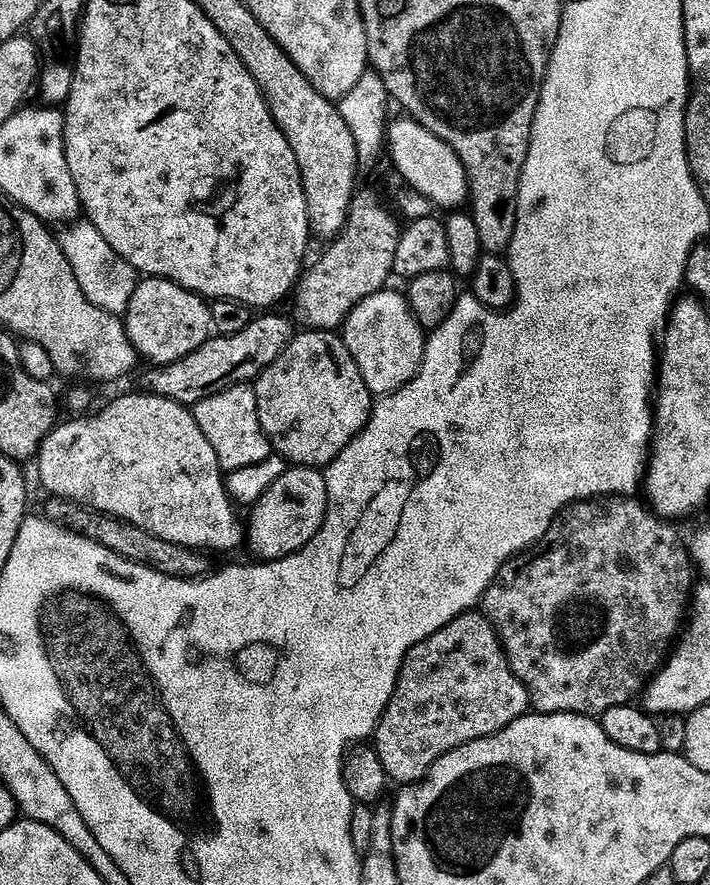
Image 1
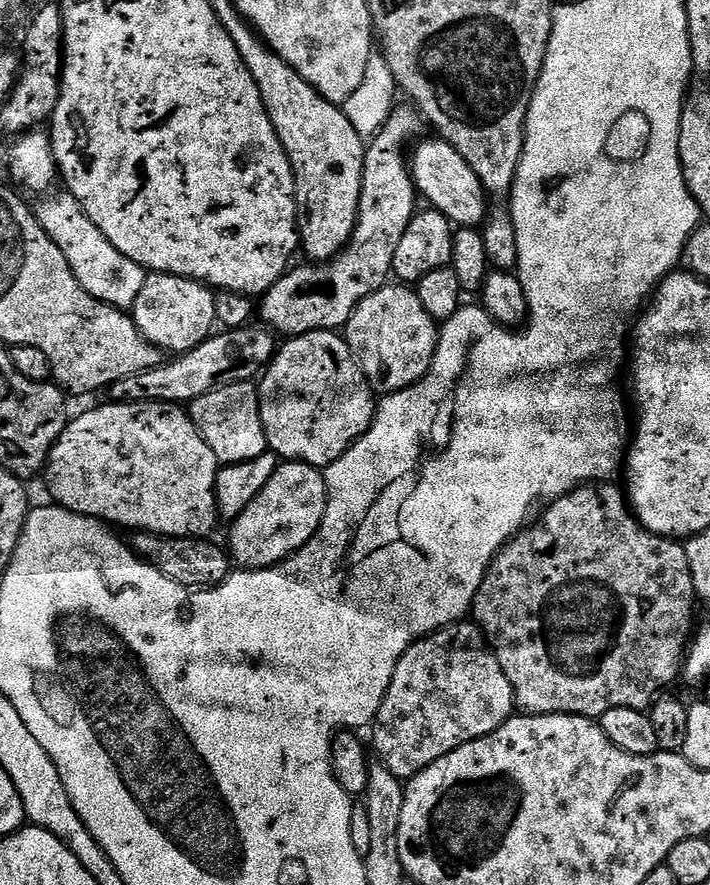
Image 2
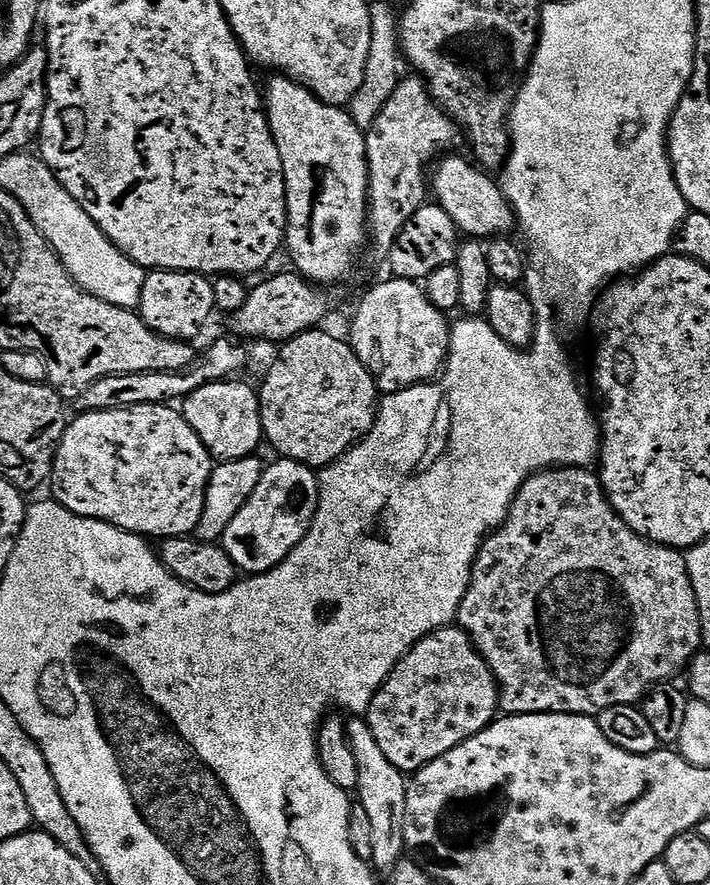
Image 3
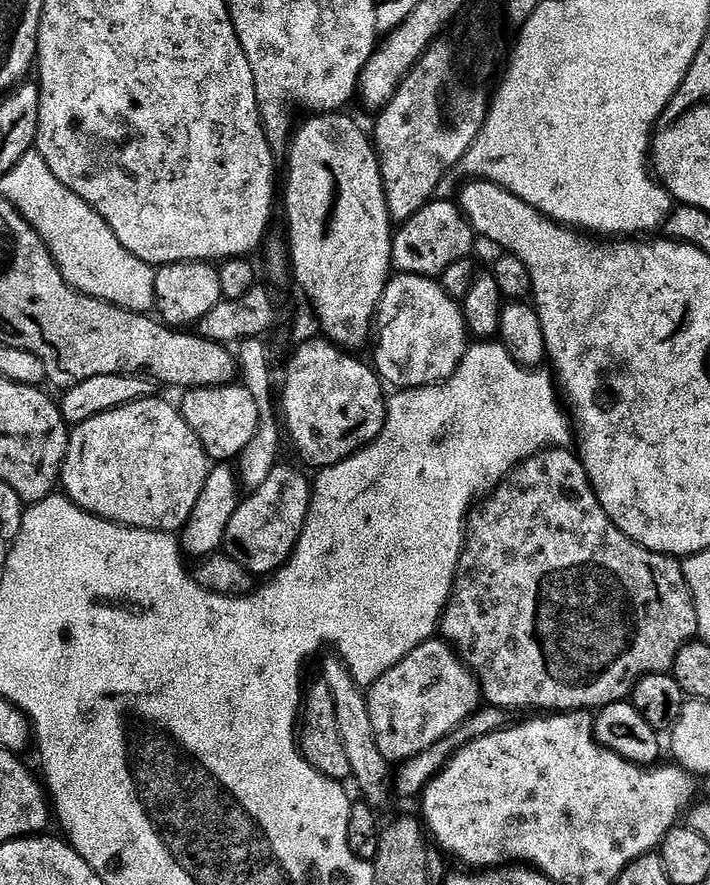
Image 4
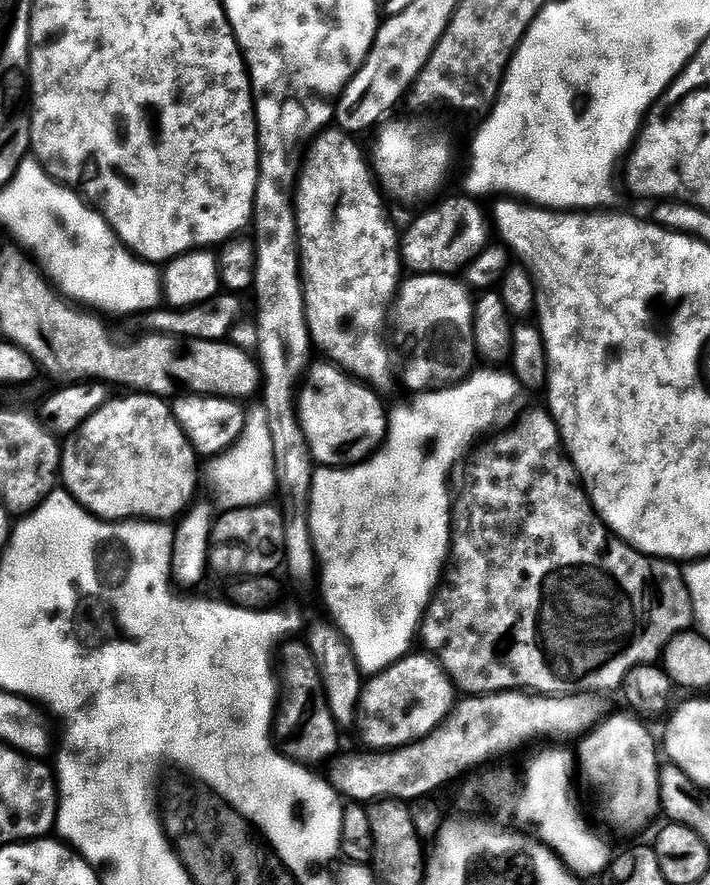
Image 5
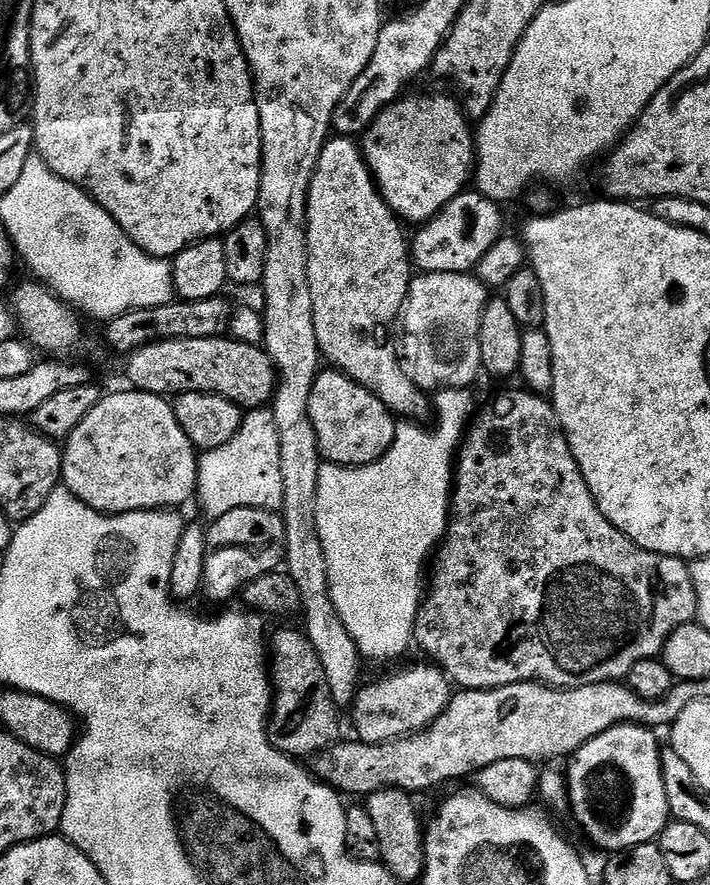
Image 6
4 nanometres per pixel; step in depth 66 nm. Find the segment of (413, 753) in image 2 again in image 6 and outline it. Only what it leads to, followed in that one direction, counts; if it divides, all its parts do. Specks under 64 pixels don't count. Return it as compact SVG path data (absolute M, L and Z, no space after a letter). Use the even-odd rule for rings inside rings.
M428 664L408 668L405 672L396 672L393 676L388 676L385 680L378 680L374 684L365 683L356 693L356 698L350 705L350 713L352 712L352 724L356 727L357 734L360 735L357 737L363 743L385 744L391 740L403 740L406 736L413 736L416 732L425 731L440 717L442 710L446 710L448 701L454 695L453 685L439 667Z

